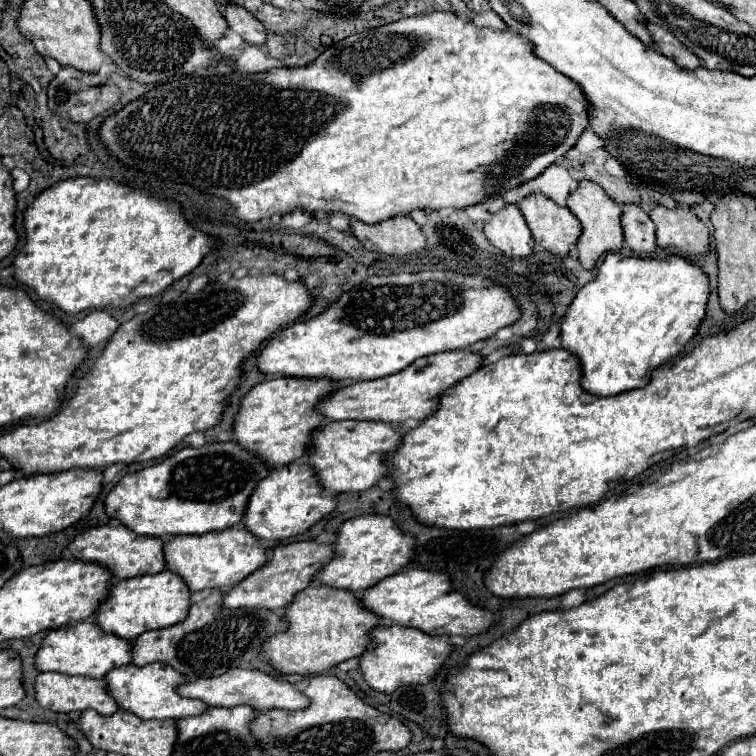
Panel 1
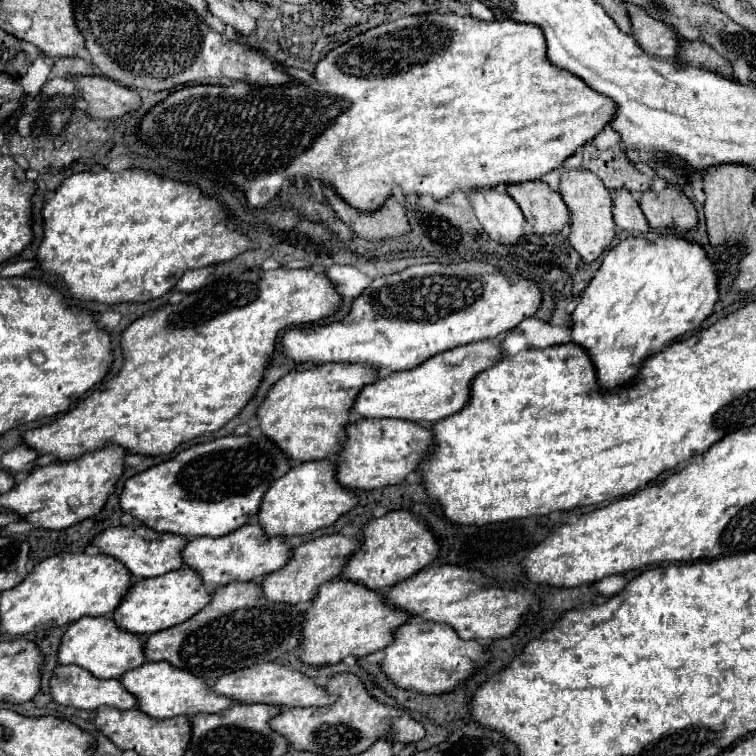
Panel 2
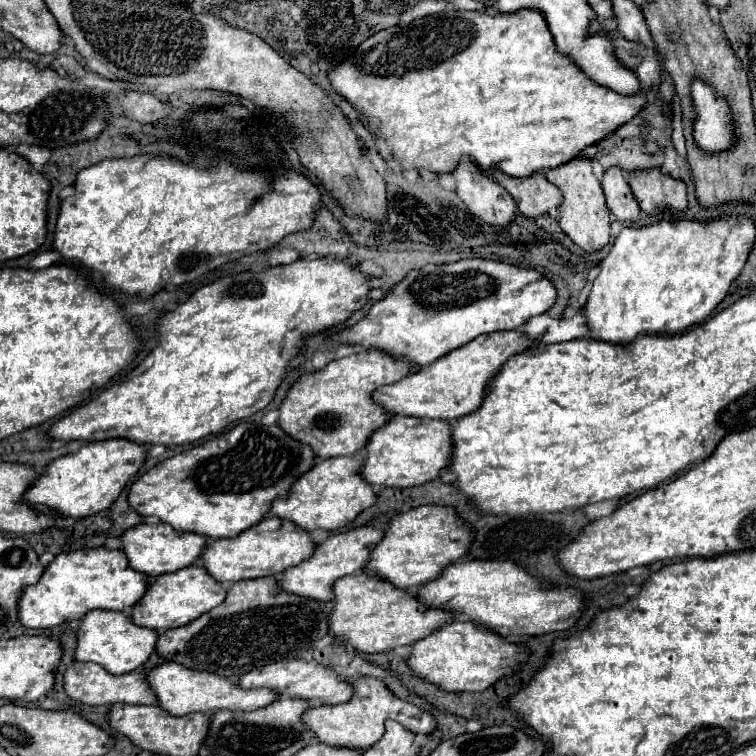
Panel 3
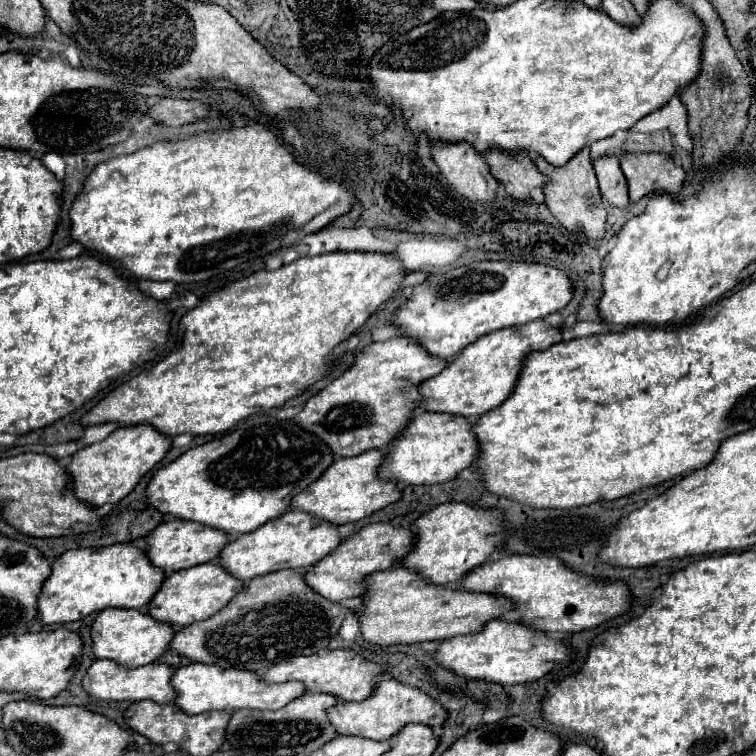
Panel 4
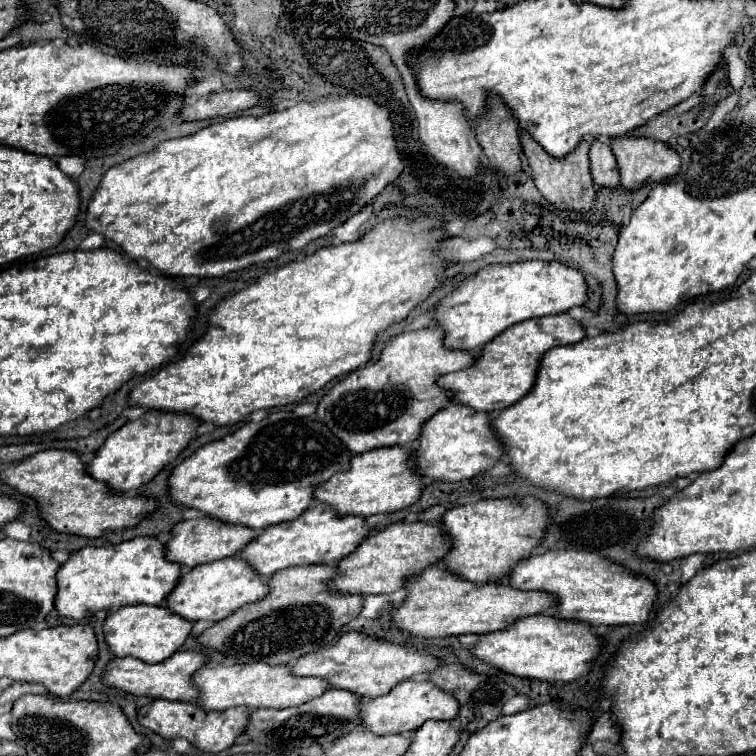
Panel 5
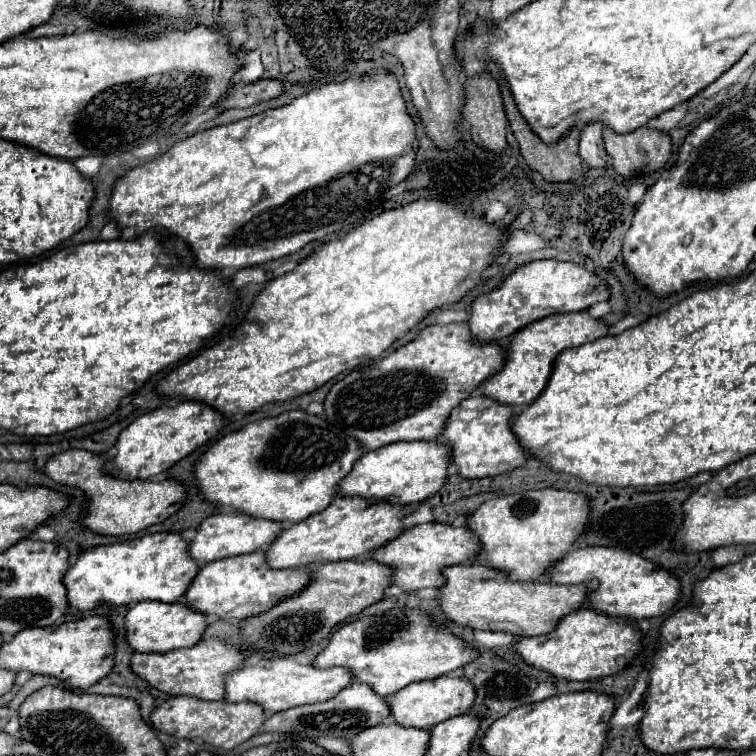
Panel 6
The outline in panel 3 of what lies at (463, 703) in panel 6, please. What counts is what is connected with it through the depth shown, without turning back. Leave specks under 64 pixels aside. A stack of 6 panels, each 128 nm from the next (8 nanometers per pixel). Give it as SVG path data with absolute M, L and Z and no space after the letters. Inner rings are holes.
M366 676L360 680L352 680L354 686L354 698L344 704L336 706L314 706L304 714L304 722L316 732L316 736L330 744L330 746L344 746L344 748L370 748L380 740L384 734L384 722L386 720L396 720L404 728L416 732L416 734L430 734L436 728L436 720L432 714L420 710L418 706L404 702L396 698L382 680Z

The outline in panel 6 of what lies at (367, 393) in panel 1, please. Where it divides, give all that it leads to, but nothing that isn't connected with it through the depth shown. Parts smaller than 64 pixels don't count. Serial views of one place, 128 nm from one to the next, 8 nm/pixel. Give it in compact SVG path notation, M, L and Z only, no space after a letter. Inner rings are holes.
M576 312L576 314L552 314L548 318L542 318L538 322L528 324L516 336L510 340L508 348L508 360L504 362L504 368L488 378L482 386L480 392L484 396L490 396L502 404L510 404L516 410L522 410L530 406L546 388L554 362L560 356L562 350L580 346L584 342L594 342L602 336L608 334L608 324L604 320L592 318L588 312Z

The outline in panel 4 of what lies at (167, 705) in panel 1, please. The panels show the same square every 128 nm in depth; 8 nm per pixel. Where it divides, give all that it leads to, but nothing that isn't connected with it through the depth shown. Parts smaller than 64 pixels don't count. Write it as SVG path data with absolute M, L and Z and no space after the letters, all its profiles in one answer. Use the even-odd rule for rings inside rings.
M188 664L176 670L172 676L172 684L178 692L178 698L174 700L176 706L180 706L188 714L200 714L210 710L278 710L284 708L288 702L300 698L306 688L300 682L284 682L284 684L268 684L260 680L256 672L238 670L238 668L220 668L210 664Z

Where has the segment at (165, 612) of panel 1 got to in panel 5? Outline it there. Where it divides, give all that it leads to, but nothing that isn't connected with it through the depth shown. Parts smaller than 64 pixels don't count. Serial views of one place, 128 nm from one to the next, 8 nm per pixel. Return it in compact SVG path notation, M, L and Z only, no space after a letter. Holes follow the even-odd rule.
M234 556L234 558L208 562L186 572L180 578L178 586L172 590L172 594L168 596L166 606L190 622L196 622L196 620L218 622L234 614L238 608L262 600L268 592L270 588L266 578L262 580L262 576L256 574L256 570L252 570L252 566L246 560L242 560L240 556Z

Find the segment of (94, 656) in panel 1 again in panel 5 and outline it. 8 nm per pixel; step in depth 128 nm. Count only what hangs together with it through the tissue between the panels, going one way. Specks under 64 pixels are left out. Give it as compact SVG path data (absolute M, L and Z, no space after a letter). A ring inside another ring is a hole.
M140 604L140 606L124 606L112 612L104 622L104 634L110 650L116 656L134 656L148 664L154 664L178 652L182 644L188 640L192 626L194 624L190 620L184 620L182 616L180 618L172 616L172 612L168 612L168 608L164 606Z

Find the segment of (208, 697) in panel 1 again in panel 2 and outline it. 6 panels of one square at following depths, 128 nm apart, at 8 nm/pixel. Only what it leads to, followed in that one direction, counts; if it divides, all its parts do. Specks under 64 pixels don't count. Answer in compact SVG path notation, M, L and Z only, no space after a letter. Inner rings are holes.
M266 662L266 664L250 666L250 668L240 670L240 672L226 674L212 688L218 694L240 700L244 704L262 702L262 704L278 704L278 706L294 708L294 706L328 706L328 704L336 702L336 696L326 692L326 688L318 686L314 682L314 678L308 678L298 670L292 670L288 666L280 666L276 662Z

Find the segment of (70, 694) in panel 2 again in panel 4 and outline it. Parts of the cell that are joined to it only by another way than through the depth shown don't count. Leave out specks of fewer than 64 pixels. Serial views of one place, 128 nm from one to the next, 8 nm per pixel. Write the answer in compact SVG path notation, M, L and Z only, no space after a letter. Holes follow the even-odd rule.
M96 660L84 676L82 684L90 696L102 700L154 700L158 704L168 704L176 698L176 690L170 682L172 672L172 666L160 662L152 662L138 668L124 668L122 664L116 664L112 660Z

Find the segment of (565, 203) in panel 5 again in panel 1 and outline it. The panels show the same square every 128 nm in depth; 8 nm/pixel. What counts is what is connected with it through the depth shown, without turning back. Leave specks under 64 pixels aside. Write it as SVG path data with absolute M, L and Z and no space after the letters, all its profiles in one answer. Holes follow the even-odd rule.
M578 182L576 190L570 192L568 200L566 200L566 206L572 210L572 214L580 220L582 224L582 234L580 234L580 240L576 242L576 248L578 248L578 260L582 262L582 266L586 270L592 270L596 260L604 254L604 252L618 252L622 248L622 226L620 226L620 214L622 214L622 208L606 196L604 188L598 186L596 182Z

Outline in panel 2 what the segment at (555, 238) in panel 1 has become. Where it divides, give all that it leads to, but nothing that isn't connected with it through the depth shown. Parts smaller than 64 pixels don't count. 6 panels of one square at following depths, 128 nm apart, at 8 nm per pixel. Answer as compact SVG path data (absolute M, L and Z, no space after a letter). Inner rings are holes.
M520 182L506 186L506 192L524 212L526 220L532 224L536 234L562 232L570 224L570 212L558 192L554 192L546 182Z

